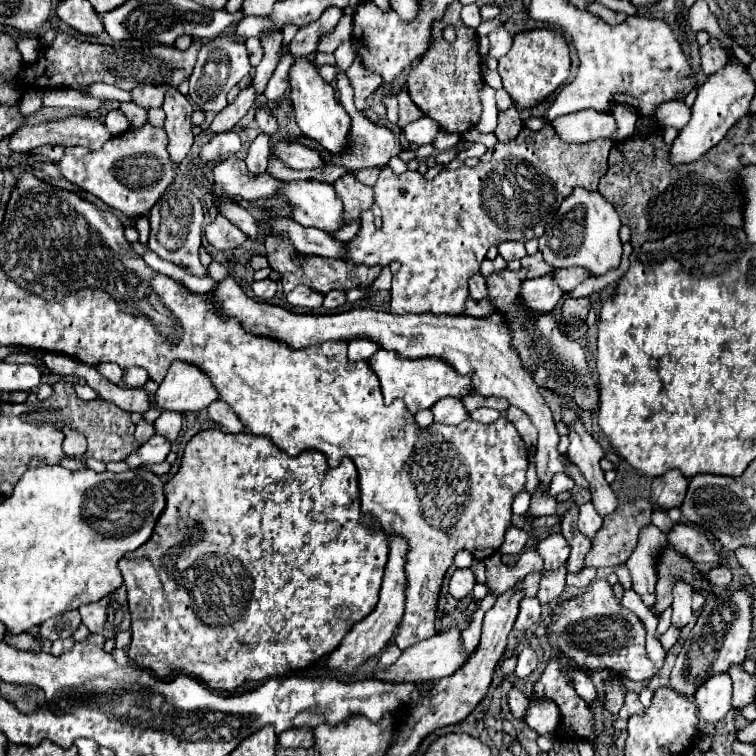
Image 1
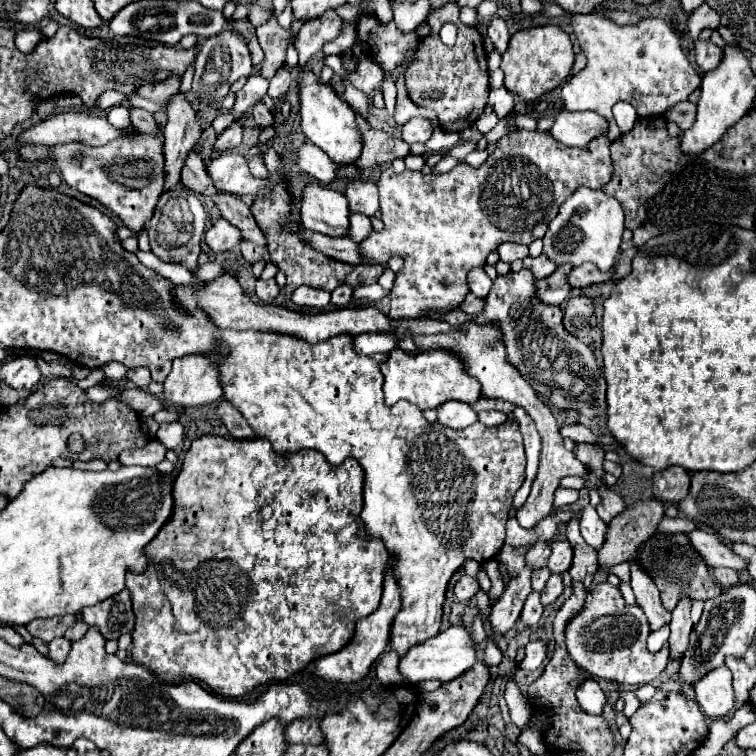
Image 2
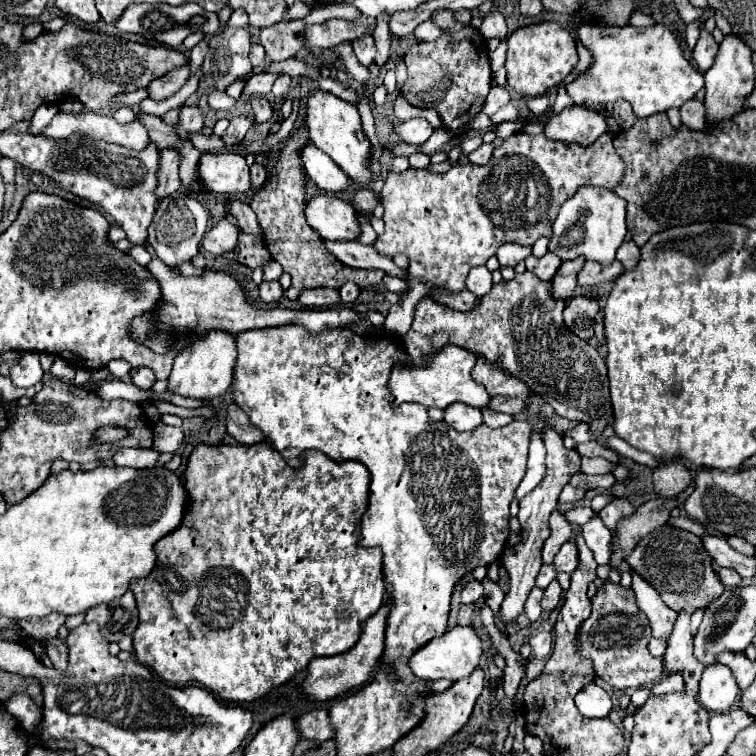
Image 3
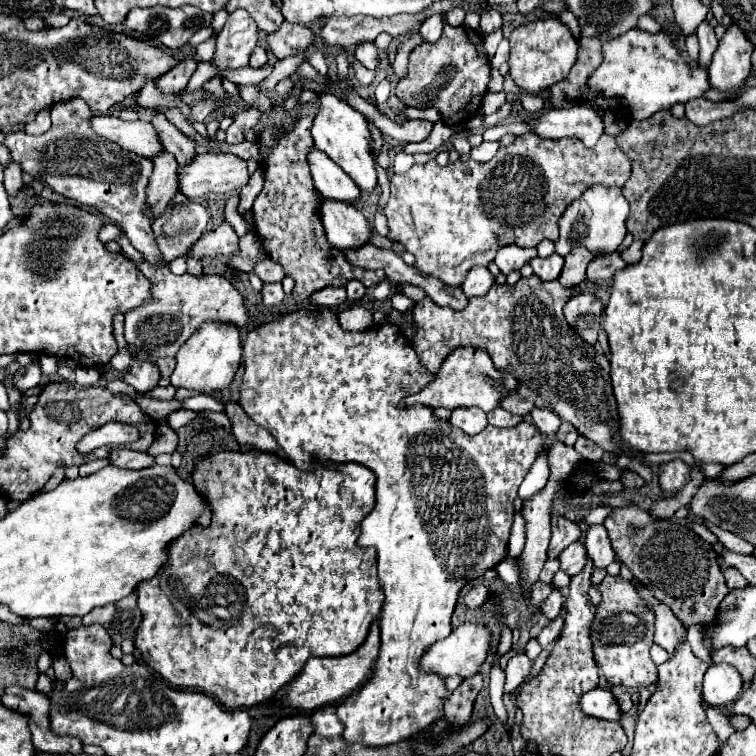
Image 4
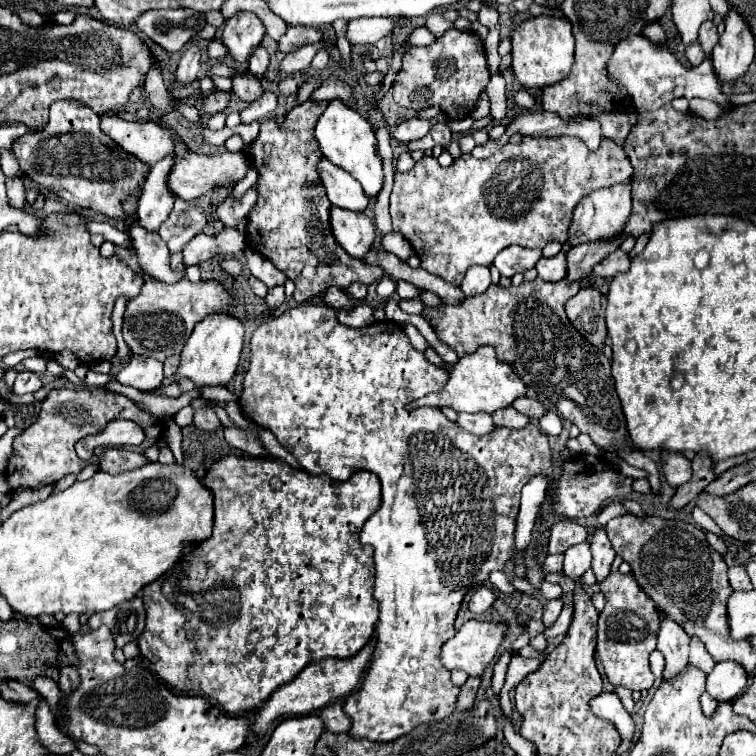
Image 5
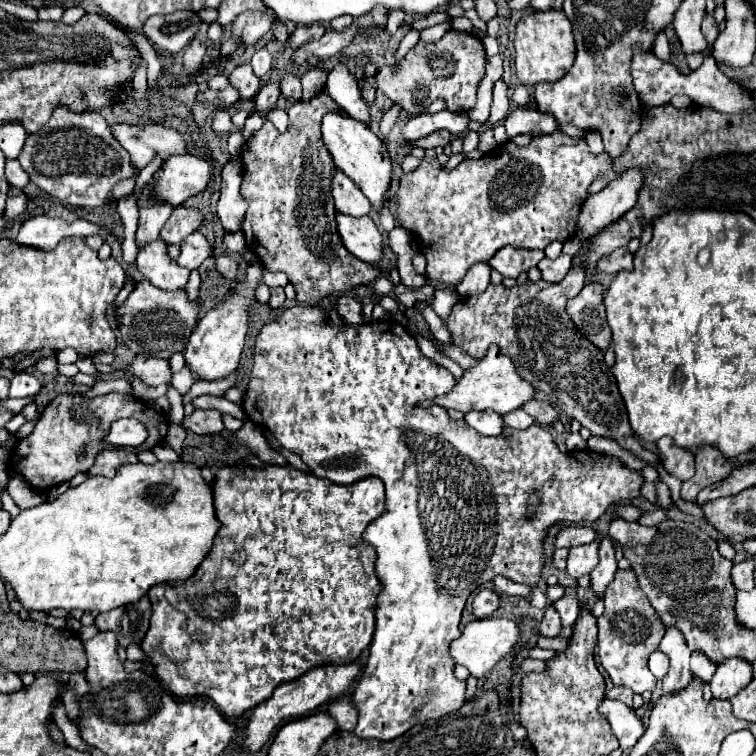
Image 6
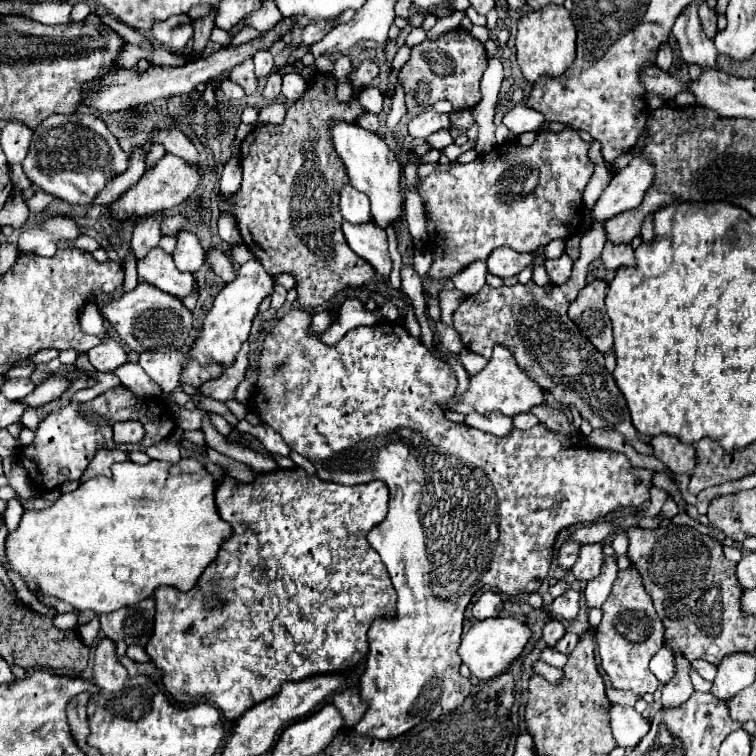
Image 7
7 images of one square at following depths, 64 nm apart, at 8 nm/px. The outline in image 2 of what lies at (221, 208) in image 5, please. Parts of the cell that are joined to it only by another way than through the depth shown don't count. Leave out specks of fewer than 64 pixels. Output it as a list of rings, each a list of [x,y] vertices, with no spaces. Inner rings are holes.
[[[256,154],[254,158],[250,158],[250,160],[248,160],[248,166],[250,166],[252,176],[256,178],[268,177],[268,170],[266,166],[264,166],[264,154]]]

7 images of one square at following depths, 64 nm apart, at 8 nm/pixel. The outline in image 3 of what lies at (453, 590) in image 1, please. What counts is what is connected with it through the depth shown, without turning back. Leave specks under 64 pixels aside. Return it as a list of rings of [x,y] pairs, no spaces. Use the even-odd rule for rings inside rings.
[[[470,580],[462,592],[460,592],[460,598],[464,604],[474,604],[476,600],[480,600],[484,594],[482,594],[482,584],[478,580]]]

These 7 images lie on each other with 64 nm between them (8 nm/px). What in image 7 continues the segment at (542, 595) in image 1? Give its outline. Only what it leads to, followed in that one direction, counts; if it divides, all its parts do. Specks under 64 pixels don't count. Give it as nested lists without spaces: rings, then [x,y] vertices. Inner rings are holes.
[[[550,618],[546,624],[544,624],[544,628],[542,628],[542,640],[548,644],[548,646],[554,646],[556,644],[556,640],[560,640],[562,636],[564,636],[564,624],[560,622],[560,620],[556,620],[556,618]]]

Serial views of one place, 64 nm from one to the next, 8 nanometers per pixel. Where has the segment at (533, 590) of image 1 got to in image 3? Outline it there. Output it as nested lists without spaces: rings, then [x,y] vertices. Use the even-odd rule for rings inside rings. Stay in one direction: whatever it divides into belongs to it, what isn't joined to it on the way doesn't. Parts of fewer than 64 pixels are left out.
[[[544,564],[536,576],[536,586],[538,588],[546,588],[552,580],[556,578],[556,572],[554,572],[554,566],[552,564]]]

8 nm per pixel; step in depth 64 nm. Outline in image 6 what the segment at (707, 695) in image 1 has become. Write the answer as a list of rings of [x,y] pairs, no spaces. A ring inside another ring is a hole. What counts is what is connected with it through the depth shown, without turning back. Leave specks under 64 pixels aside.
[[[728,658],[718,664],[716,674],[710,680],[710,690],[714,698],[730,700],[752,680],[752,664],[740,658]]]

